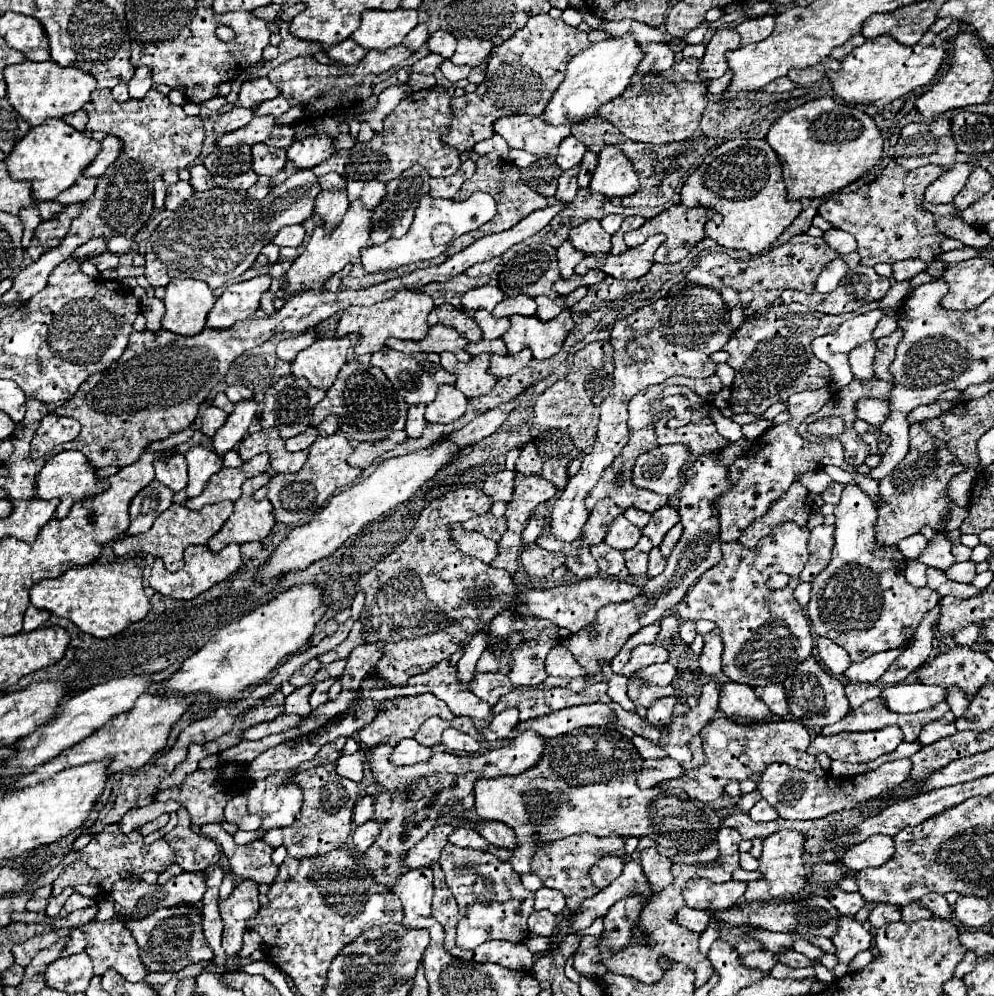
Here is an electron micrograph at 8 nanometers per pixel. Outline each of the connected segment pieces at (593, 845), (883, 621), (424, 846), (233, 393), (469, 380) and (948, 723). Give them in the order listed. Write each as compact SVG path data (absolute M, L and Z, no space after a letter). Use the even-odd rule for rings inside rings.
M573 835L559 841L549 841L549 843L541 843L537 837L533 839L537 843L537 849L535 849L535 855L531 857L531 873L535 873L545 887L557 889L565 895L569 913L577 913L581 909L583 899L589 899L599 892L589 877L589 871L593 865L597 865L605 855L617 855L623 861L631 859L631 855L625 853L625 839L621 839L621 835L605 835L605 837Z
M845 485L839 505L835 507L835 547L831 563L813 579L811 583L811 601L807 603L807 615L811 619L811 627L817 635L831 639L833 643L841 645L853 663L859 663L879 651L907 645L913 637L917 625L921 623L923 615L937 605L941 599L931 589L917 589L907 583L905 567L907 559L901 555L899 547L885 547L875 539L875 523L877 523L877 509L873 501L857 487Z
M437 825L429 831L429 835L425 835L425 839L421 839L407 855L405 855L405 867L407 869L417 869L417 867L425 867L429 863L435 863L439 859L441 849L447 843L449 833L453 831L451 825Z
M229 385L229 387L225 389L225 395L229 397L229 401L231 401L231 403L239 403L239 401L243 401L243 399L251 399L251 397L253 397L253 391L251 391L251 389L247 389L247 387Z
M441 353L441 367L457 375L455 387L463 395L479 397L479 395L487 395L497 383L497 379L493 379L493 375L487 371L489 359L491 359L489 353L481 353L473 357L469 363L459 363L453 353Z
M943 715L941 719L933 721L933 723L927 723L923 727L923 731L919 733L919 743L921 745L929 745L929 743L935 743L943 737L949 737L953 735L957 729L955 729L955 717L953 715Z

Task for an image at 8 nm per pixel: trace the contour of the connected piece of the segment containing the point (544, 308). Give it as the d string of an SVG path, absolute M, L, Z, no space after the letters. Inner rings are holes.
M577 287L573 293L569 293L565 297L557 297L557 299L549 299L547 295L539 295L539 297L535 297L535 303L537 303L537 315L535 317L541 321L549 321L549 319L557 317L563 309L573 307L585 295L587 295L587 287Z

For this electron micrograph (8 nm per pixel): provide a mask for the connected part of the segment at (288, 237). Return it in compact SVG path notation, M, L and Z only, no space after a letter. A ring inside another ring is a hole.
M293 225L293 227L283 227L273 243L279 245L279 247L299 247L303 243L303 237L305 237L305 227L303 225Z

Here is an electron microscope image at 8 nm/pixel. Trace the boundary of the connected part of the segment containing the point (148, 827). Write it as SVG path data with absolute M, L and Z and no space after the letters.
M161 815L157 821L145 823L145 827L141 827L141 835L145 837L145 835L149 835L149 833L153 833L153 831L159 831L159 829L163 829L163 827L167 825L167 821L169 821L169 815Z

